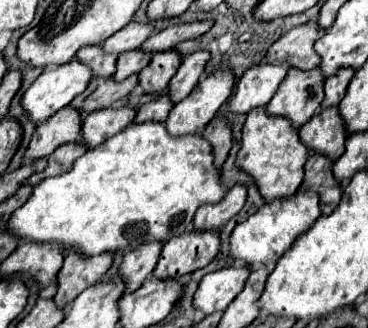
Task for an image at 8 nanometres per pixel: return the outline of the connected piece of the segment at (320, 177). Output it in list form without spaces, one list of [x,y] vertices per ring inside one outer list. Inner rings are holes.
[[[312,154],[304,166],[304,182],[298,192],[316,192],[320,196],[322,216],[332,214],[342,198],[342,188],[332,176],[332,164],[328,158]]]

